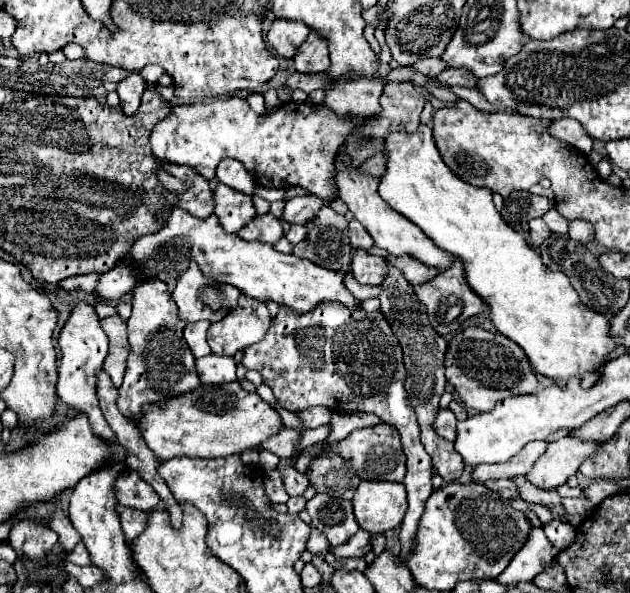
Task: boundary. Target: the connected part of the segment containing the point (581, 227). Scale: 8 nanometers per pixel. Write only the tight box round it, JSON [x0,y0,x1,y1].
[569,221,593,245]

